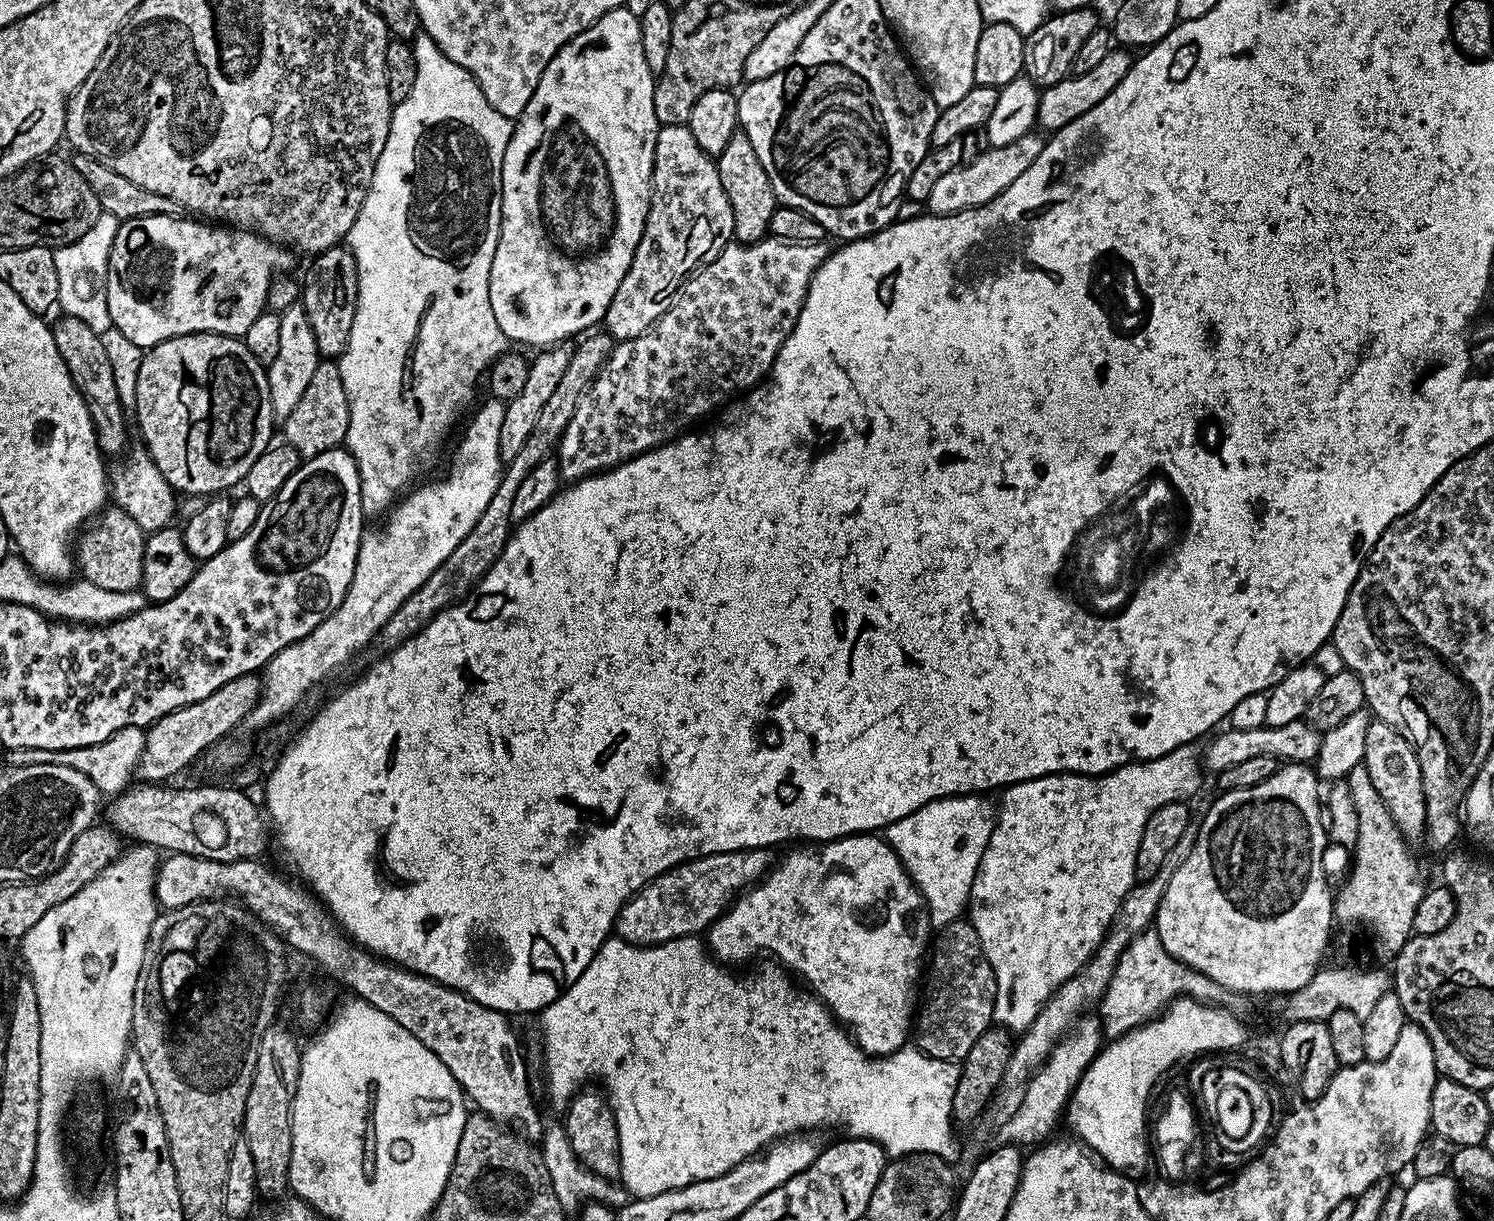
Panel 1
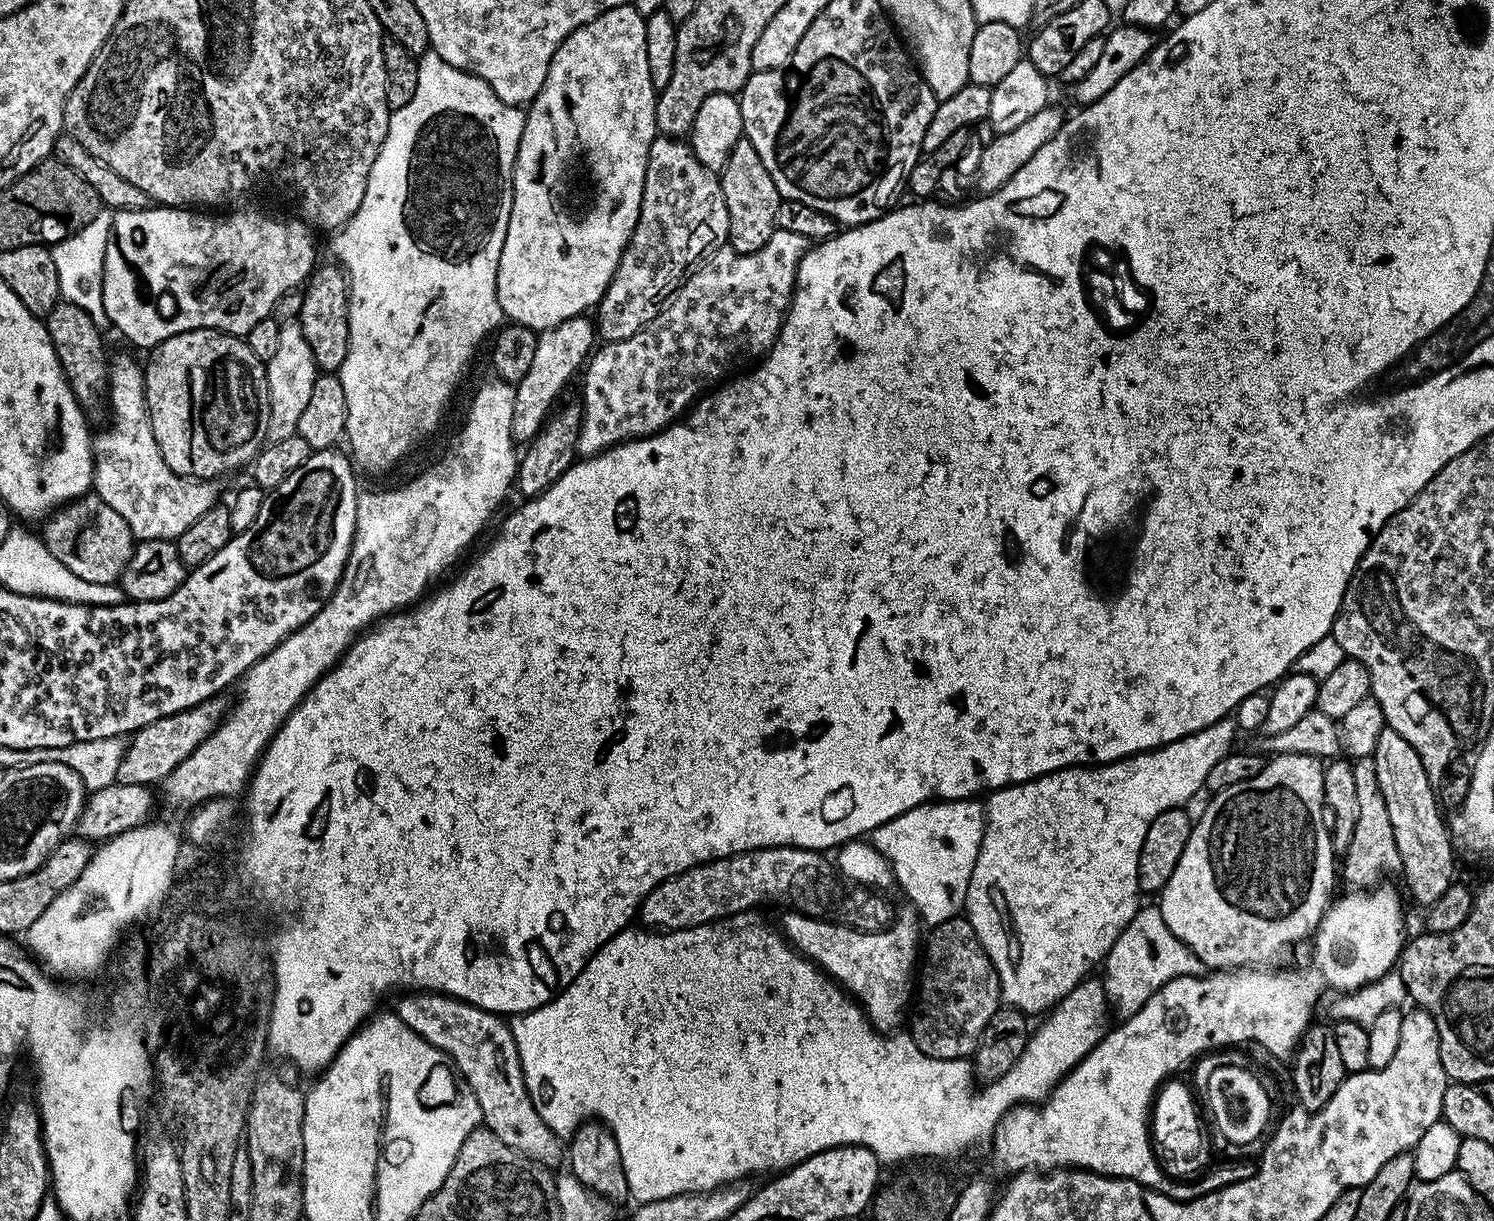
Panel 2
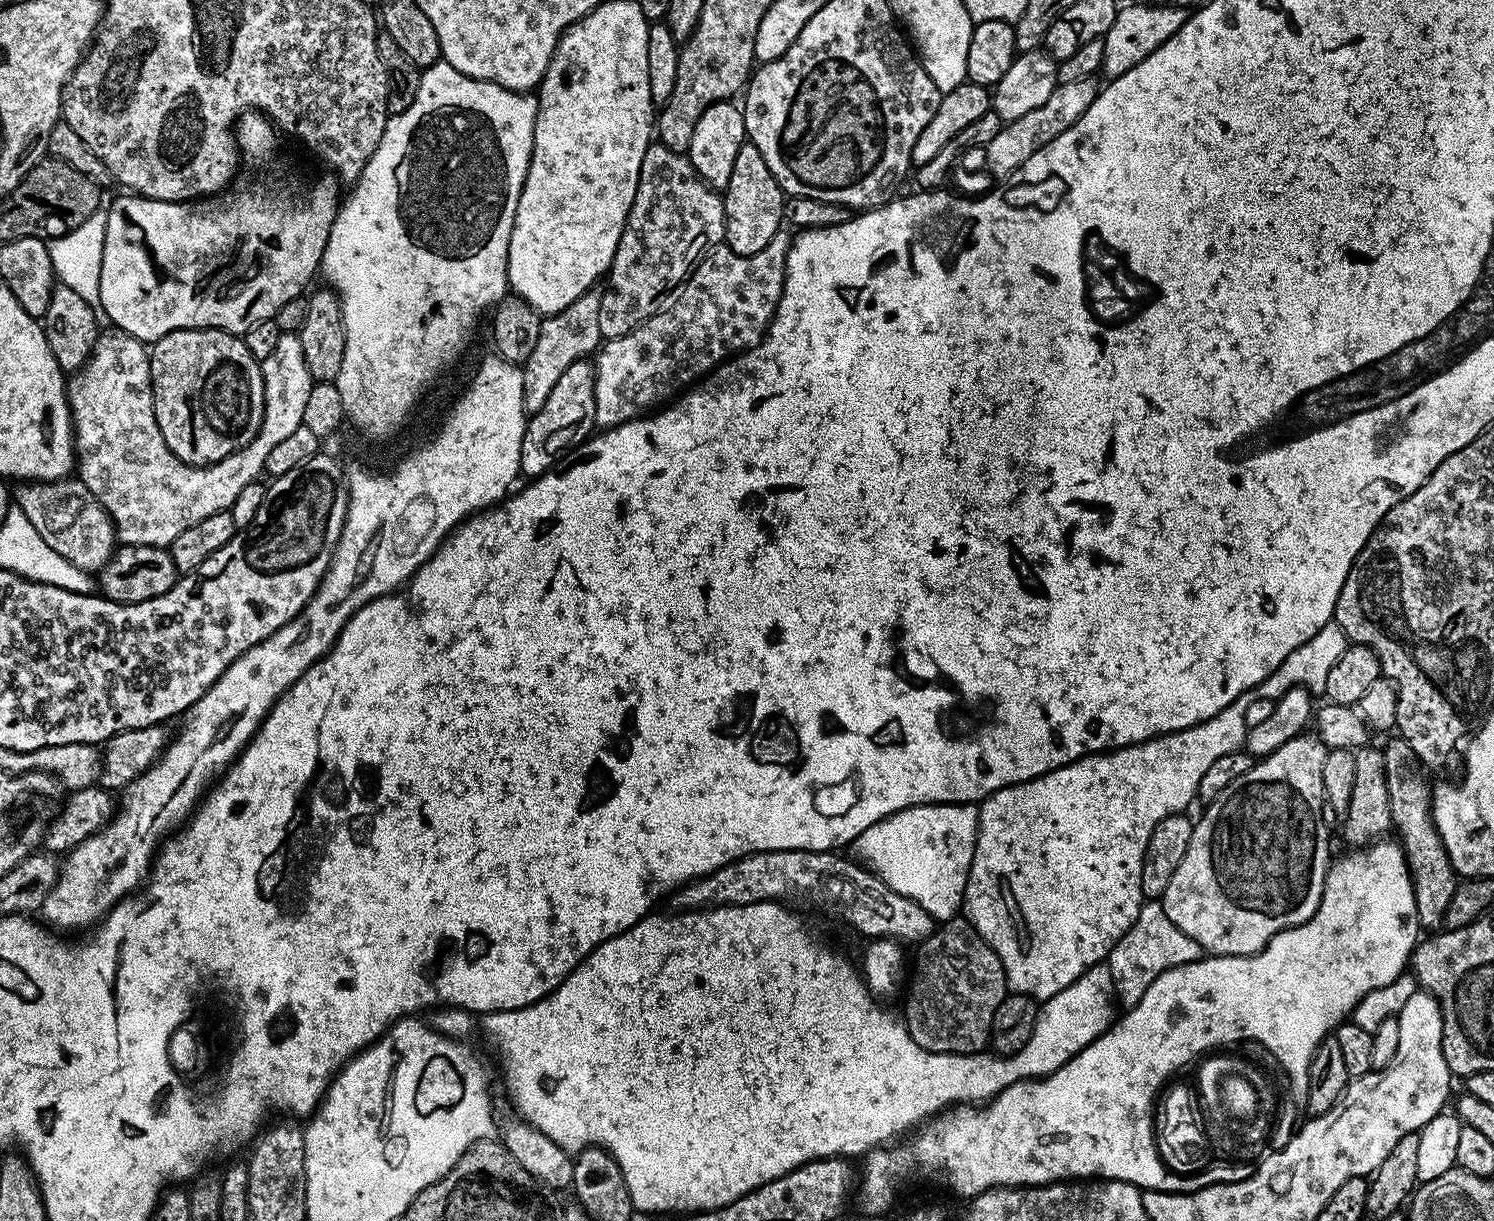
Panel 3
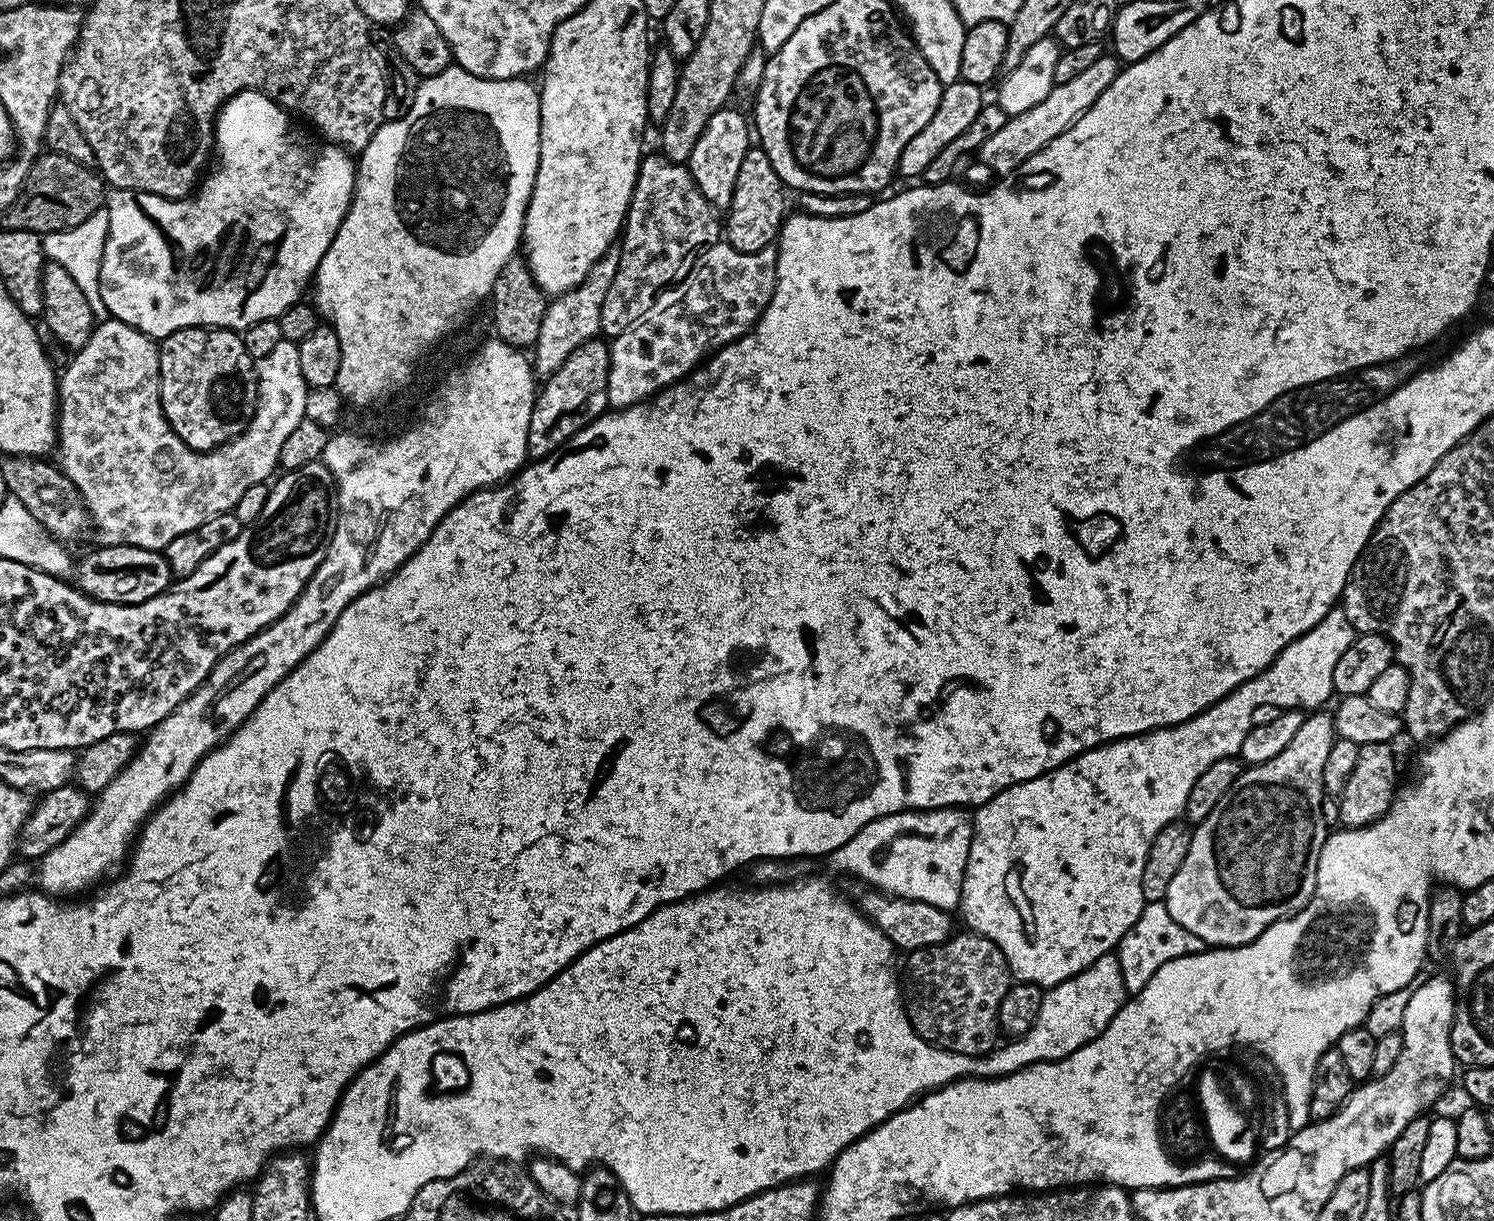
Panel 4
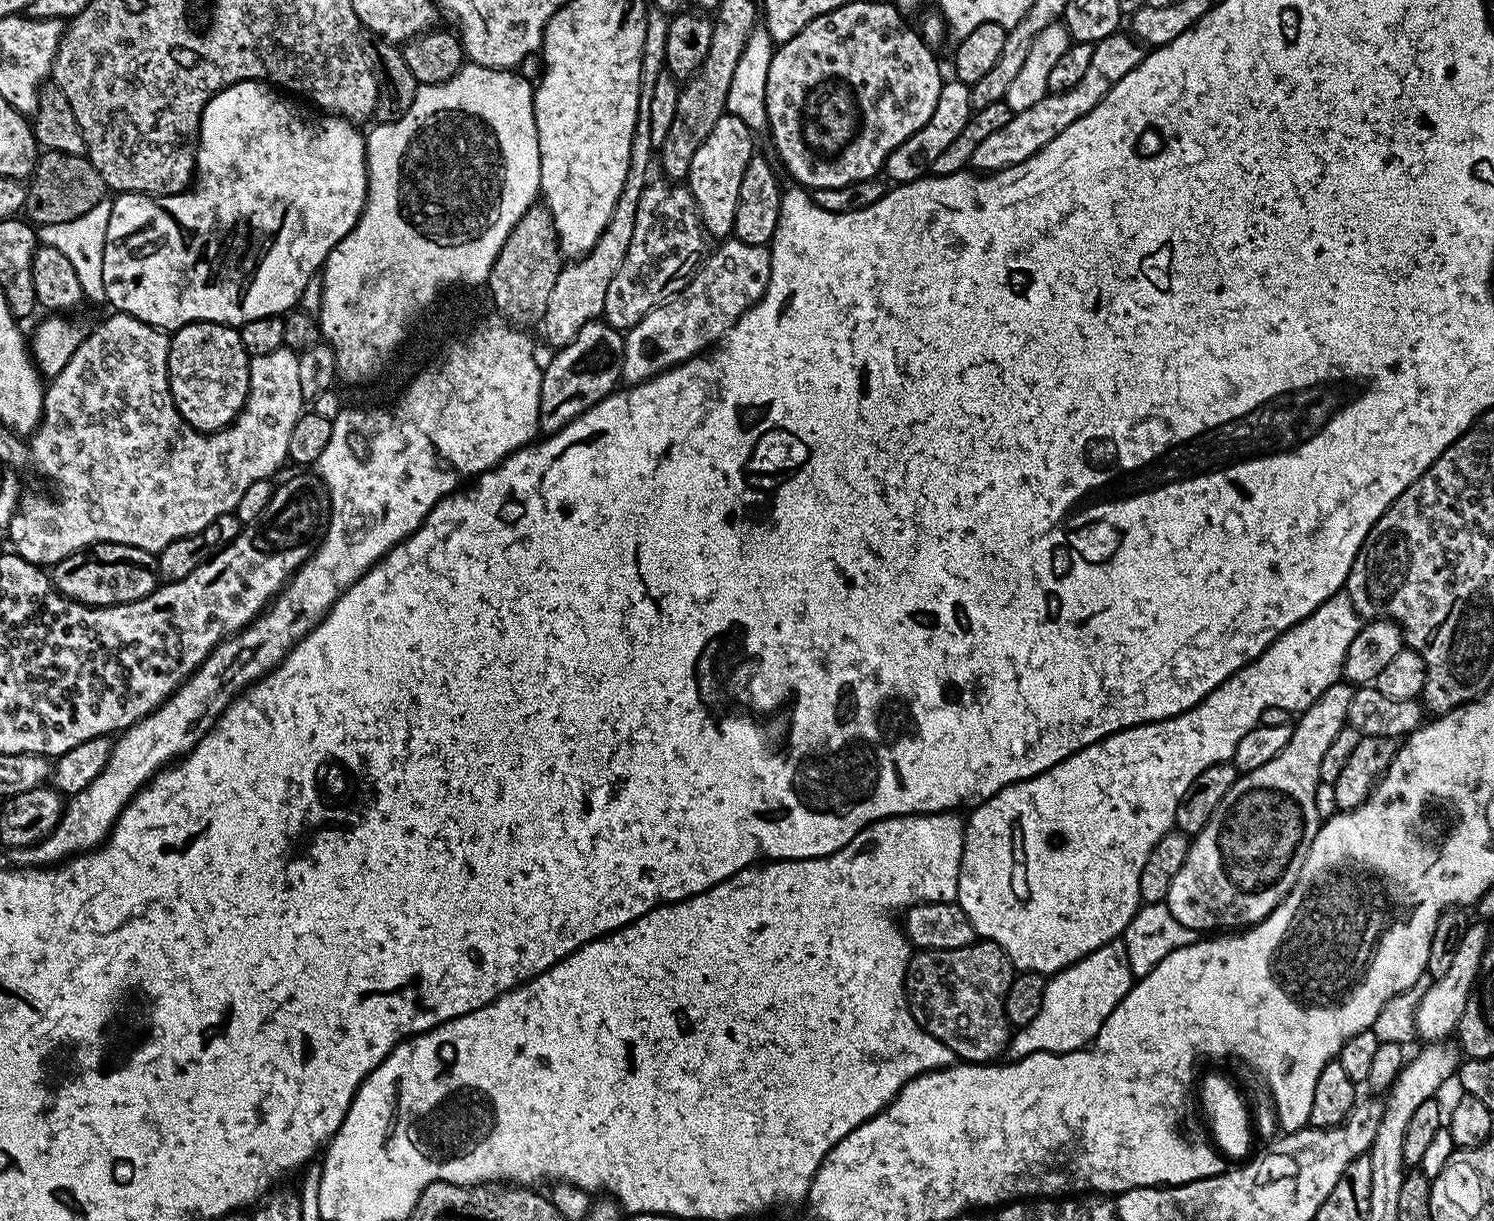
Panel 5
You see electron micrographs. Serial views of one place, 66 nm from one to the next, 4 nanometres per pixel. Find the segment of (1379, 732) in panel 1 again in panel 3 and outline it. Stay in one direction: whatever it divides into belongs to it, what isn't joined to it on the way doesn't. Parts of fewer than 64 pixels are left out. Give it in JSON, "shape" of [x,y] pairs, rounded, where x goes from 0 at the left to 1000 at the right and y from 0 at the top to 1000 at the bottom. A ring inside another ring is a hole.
{"shape":[[[934,604],[929,610],[926,610],[925,615],[928,624],[928,645],[930,650],[933,681],[937,684],[936,690],[942,703],[942,715],[945,717],[950,756],[954,761],[963,761],[967,756],[968,744],[973,735],[976,718],[961,674],[959,672],[959,645],[953,636],[954,630],[940,605]]]}

